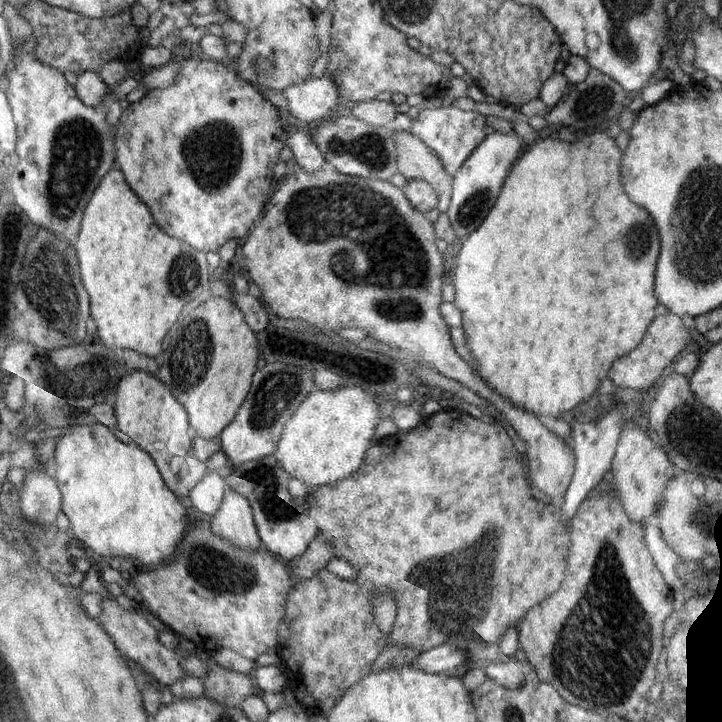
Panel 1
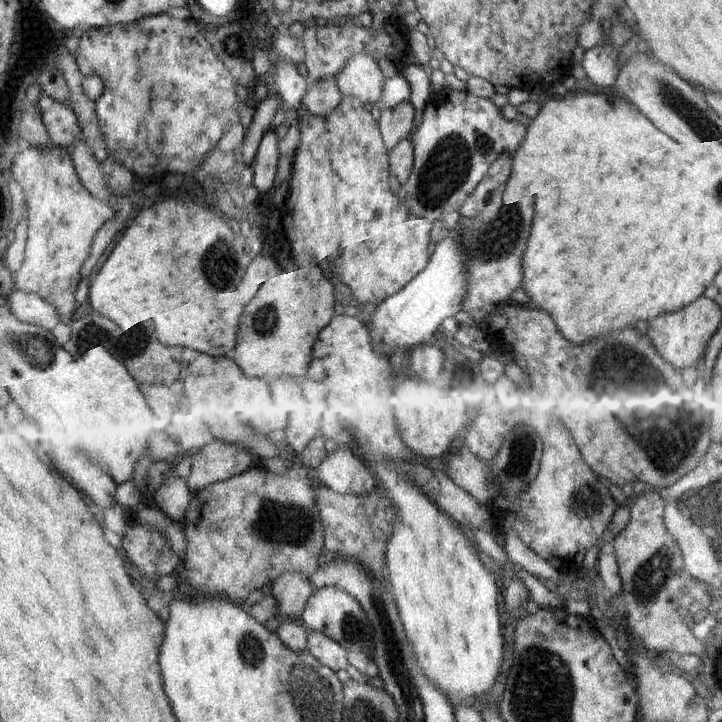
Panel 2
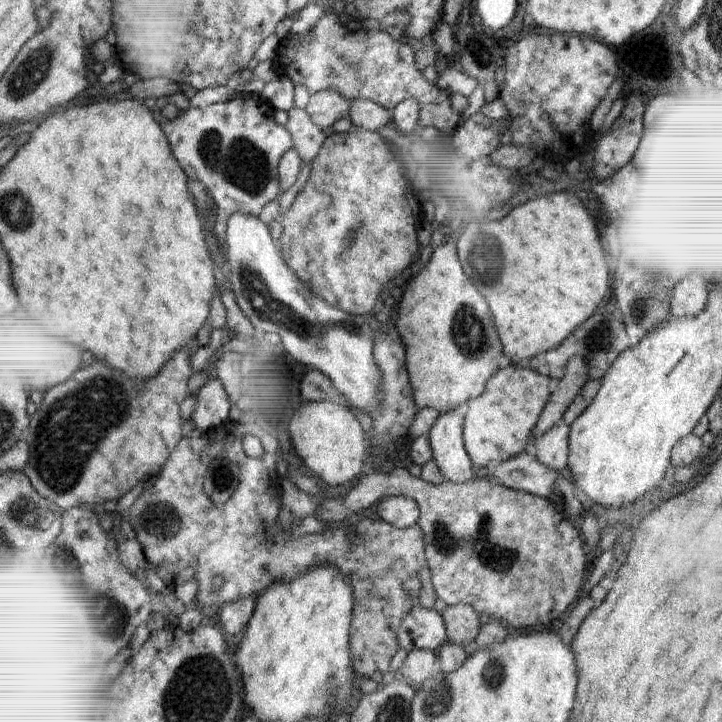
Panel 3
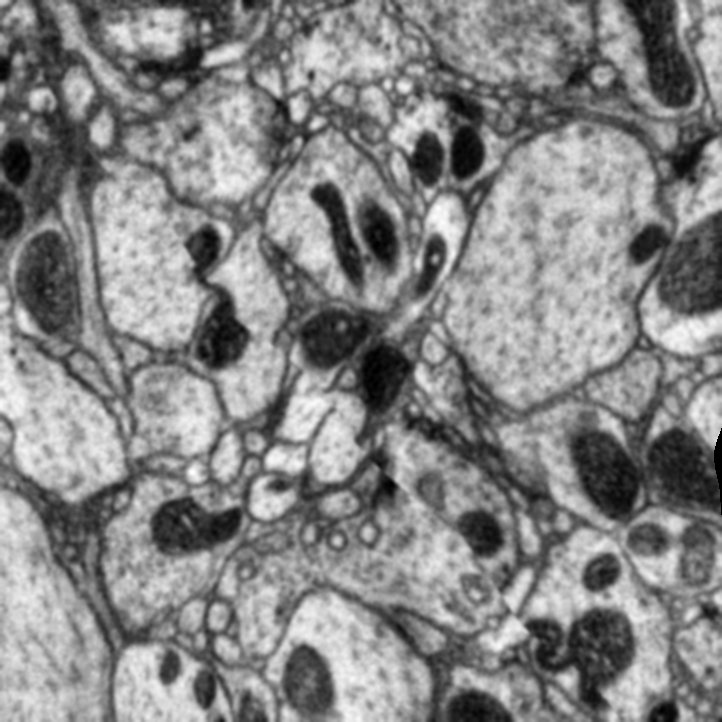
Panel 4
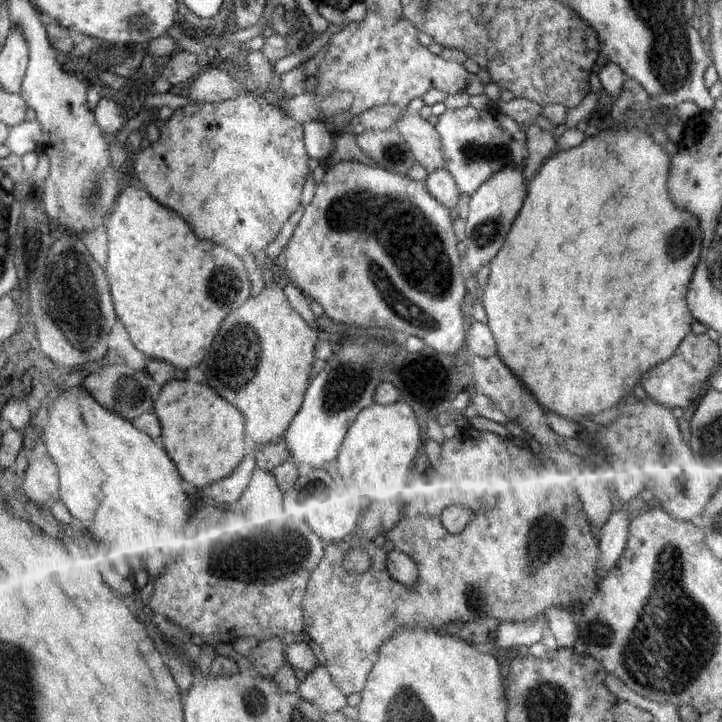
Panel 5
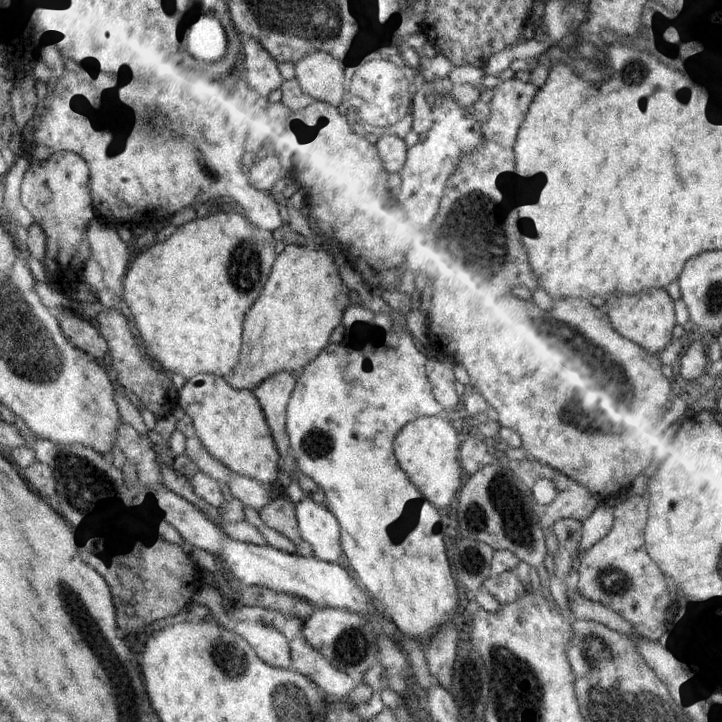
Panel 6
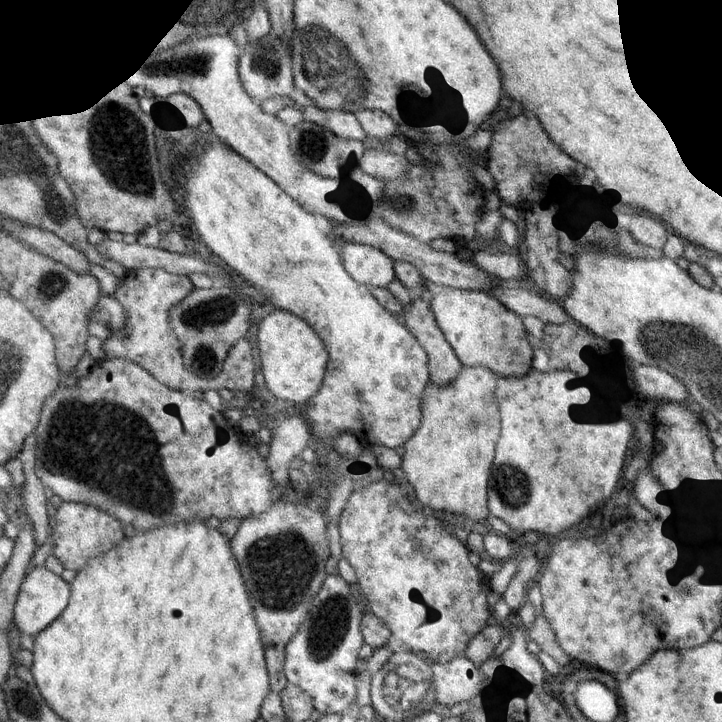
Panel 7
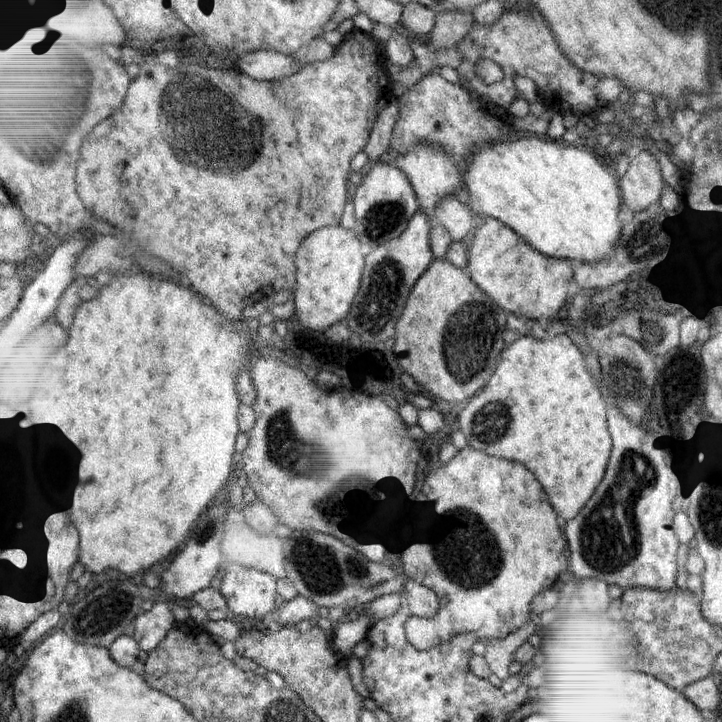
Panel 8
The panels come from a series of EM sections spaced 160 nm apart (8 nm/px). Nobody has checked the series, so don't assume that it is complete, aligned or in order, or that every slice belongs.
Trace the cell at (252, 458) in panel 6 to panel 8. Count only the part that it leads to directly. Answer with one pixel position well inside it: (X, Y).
(518, 278)

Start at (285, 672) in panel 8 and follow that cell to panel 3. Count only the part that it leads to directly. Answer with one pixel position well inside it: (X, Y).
(358, 64)

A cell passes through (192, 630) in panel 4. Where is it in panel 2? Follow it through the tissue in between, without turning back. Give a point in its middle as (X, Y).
(293, 593)

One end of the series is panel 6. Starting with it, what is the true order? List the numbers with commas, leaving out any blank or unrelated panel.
6, 7, 2, 3, 4, 5, 1, 8

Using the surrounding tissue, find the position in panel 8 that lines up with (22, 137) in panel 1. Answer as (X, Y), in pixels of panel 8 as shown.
(673, 543)

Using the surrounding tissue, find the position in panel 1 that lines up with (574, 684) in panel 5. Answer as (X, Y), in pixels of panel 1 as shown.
(529, 697)

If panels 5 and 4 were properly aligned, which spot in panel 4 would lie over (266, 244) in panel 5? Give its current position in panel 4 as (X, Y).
(247, 216)

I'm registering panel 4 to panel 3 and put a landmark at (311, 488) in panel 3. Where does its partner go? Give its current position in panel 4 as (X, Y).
(355, 489)

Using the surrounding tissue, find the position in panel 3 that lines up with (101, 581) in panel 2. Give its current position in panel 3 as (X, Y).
(642, 583)

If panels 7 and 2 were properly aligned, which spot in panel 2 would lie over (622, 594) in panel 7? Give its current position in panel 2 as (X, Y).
(153, 98)

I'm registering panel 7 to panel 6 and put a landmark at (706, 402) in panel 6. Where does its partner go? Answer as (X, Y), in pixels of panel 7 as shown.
(15, 481)

